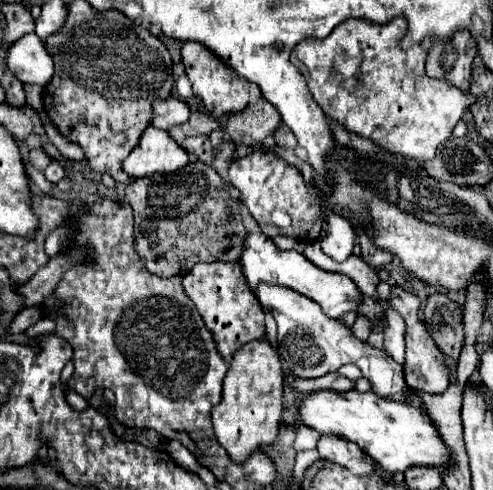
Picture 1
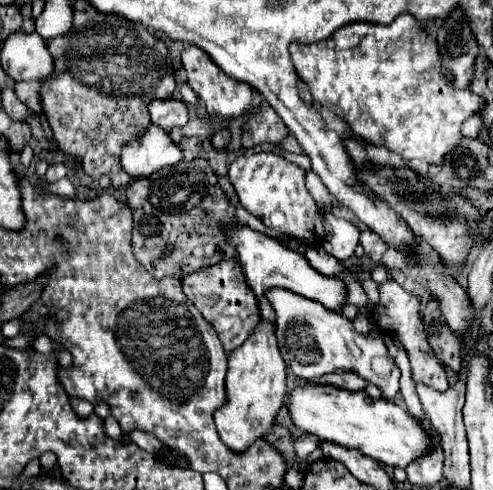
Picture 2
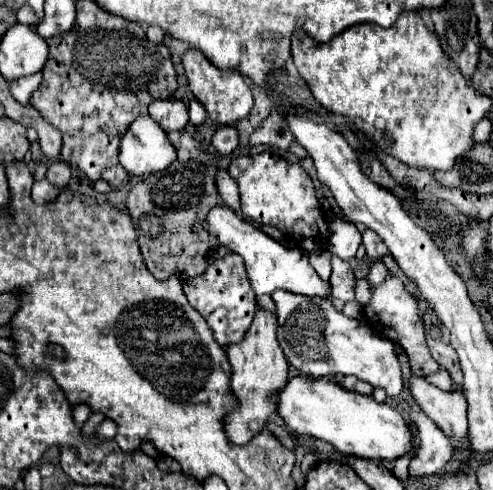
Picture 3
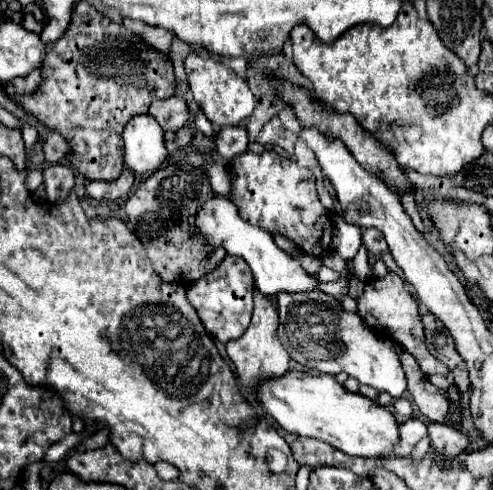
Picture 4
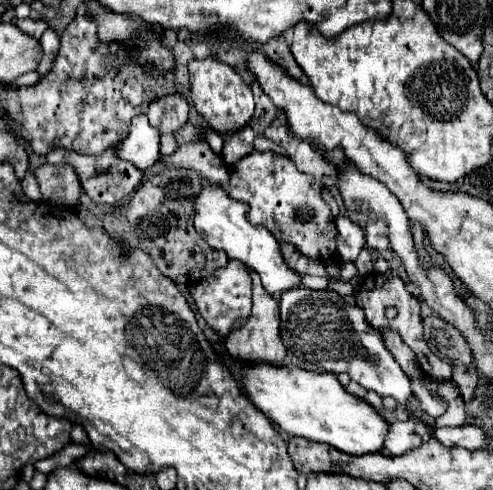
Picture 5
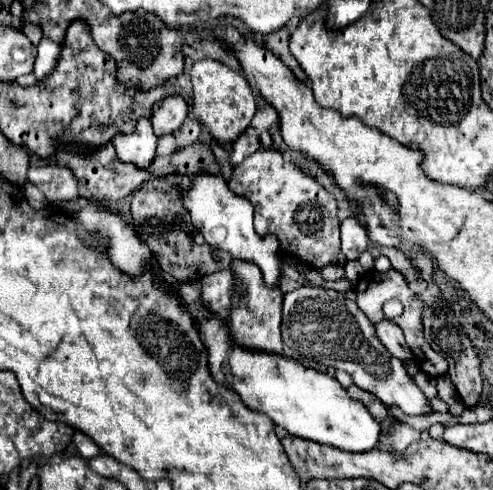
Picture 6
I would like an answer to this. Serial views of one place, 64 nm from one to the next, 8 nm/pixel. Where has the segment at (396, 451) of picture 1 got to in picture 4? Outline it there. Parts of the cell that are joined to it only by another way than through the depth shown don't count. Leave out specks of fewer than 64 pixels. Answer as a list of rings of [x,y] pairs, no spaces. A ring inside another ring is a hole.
[[[288,370],[280,378],[264,378],[256,386],[256,400],[286,432],[322,440],[350,456],[388,456],[398,442],[398,422],[388,408],[370,402],[366,396],[350,394],[330,374],[310,376],[298,370]]]

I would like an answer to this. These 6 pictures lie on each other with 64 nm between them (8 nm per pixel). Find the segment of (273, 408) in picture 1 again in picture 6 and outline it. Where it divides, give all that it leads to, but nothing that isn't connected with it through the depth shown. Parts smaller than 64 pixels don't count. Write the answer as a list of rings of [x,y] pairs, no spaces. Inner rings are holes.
[[[232,260],[232,274],[236,276],[234,298],[232,298],[232,314],[230,314],[230,330],[234,332],[234,340],[248,348],[258,348],[264,352],[282,354],[282,338],[280,338],[280,322],[282,322],[282,292],[278,286],[266,286],[262,272],[256,264],[246,260]]]

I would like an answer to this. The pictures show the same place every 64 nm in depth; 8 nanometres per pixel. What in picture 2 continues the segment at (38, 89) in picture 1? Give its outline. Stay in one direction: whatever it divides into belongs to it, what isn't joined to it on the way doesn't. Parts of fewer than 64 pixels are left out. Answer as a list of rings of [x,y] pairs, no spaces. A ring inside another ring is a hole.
[[[36,80],[16,82],[16,96],[20,96],[20,100],[22,100],[32,112],[36,112],[36,114],[40,114],[38,88],[40,88],[40,82],[36,82]]]

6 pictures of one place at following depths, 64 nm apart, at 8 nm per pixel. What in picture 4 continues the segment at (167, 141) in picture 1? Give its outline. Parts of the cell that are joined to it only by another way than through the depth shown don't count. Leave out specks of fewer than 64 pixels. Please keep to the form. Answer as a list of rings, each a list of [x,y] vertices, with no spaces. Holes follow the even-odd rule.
[[[140,114],[130,118],[124,128],[124,164],[136,174],[152,174],[166,160],[164,130],[152,116]]]

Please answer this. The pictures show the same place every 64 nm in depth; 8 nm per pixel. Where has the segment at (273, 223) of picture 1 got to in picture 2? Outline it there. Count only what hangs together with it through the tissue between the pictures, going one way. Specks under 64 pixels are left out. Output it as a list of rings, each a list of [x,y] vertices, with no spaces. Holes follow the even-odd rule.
[[[260,152],[254,156],[238,156],[230,168],[228,178],[240,198],[240,204],[277,232],[284,232],[304,244],[322,244],[324,226],[322,214],[306,190],[306,172],[274,152]]]

